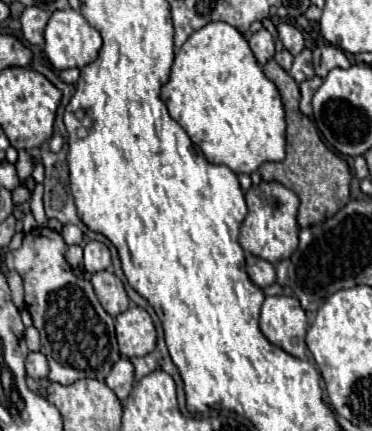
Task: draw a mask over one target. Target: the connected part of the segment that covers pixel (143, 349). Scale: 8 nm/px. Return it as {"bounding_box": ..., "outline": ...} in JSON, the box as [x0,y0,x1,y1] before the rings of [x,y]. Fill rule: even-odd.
{"bounding_box":[116,309,156,359],"outline":[[[128,309],[116,317],[116,339],[120,353],[128,359],[144,357],[156,349],[156,329],[150,315],[140,309]]]}

